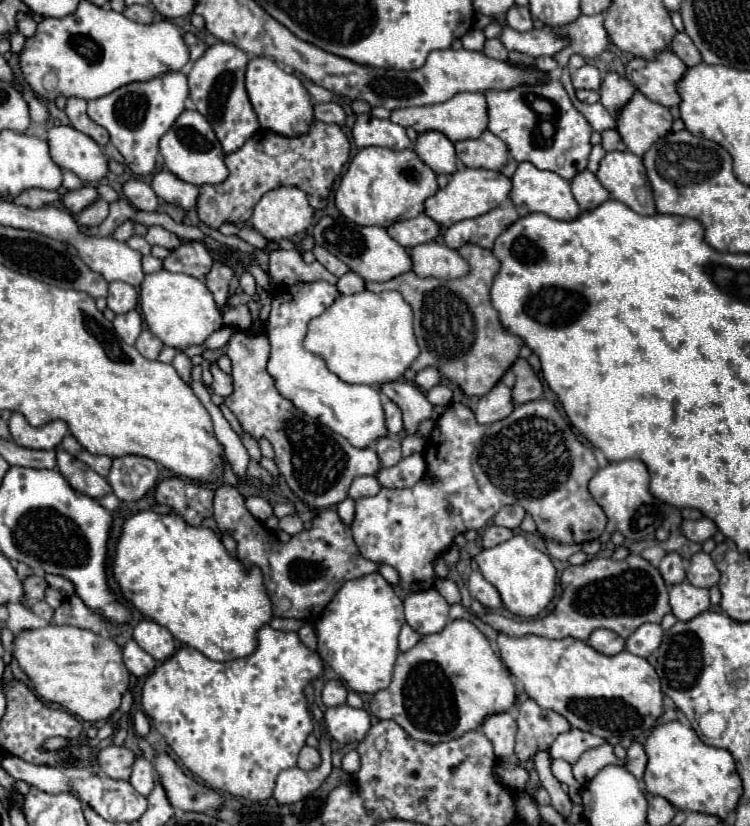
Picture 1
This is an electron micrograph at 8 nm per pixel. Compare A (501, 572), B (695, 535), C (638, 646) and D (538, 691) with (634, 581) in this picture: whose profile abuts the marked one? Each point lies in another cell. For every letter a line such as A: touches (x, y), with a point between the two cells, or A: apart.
A: touches (524, 618)
B: apart
C: touches (640, 626)
D: touches (542, 636)

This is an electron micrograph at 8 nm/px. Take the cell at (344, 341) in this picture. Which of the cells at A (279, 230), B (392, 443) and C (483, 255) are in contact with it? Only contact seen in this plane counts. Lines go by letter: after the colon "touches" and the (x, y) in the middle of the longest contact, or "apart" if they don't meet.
A: apart
B: apart
C: touches (412, 312)

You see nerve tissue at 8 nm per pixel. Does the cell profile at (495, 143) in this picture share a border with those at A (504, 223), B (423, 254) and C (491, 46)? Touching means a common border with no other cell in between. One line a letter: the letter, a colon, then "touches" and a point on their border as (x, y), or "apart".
A: apart
B: apart
C: apart

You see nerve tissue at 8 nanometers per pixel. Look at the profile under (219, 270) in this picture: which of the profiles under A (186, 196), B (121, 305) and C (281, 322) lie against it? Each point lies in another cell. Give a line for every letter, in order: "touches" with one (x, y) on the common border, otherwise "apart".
A: apart
B: apart
C: apart

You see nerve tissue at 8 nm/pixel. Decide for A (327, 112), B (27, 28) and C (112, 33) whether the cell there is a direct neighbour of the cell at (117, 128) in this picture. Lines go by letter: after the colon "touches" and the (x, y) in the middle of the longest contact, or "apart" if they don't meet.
A: apart
B: apart
C: touches (135, 82)

